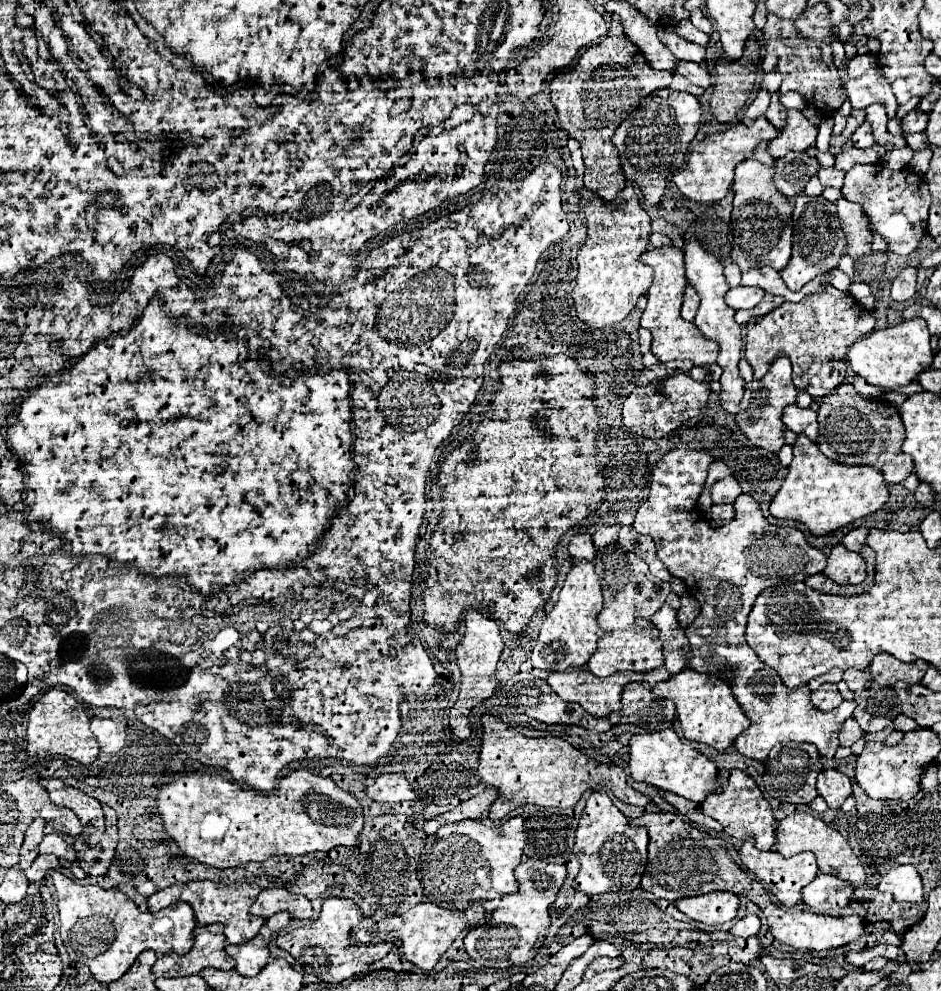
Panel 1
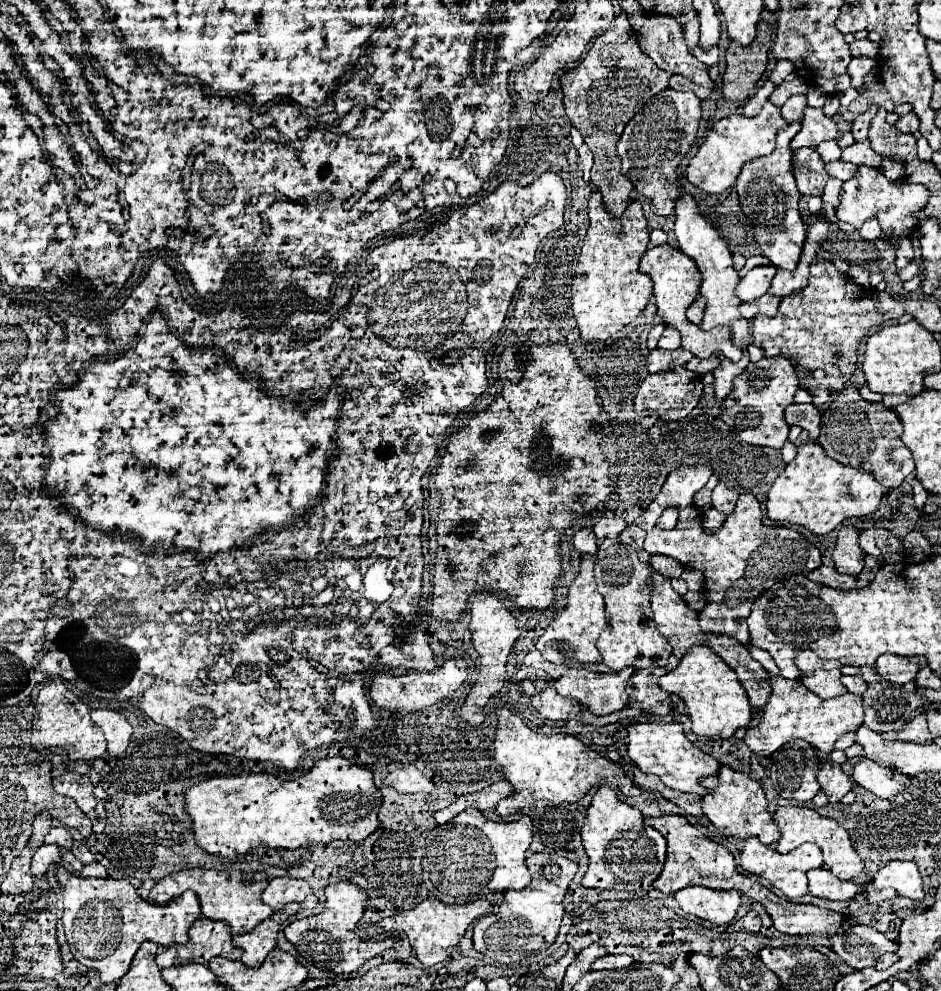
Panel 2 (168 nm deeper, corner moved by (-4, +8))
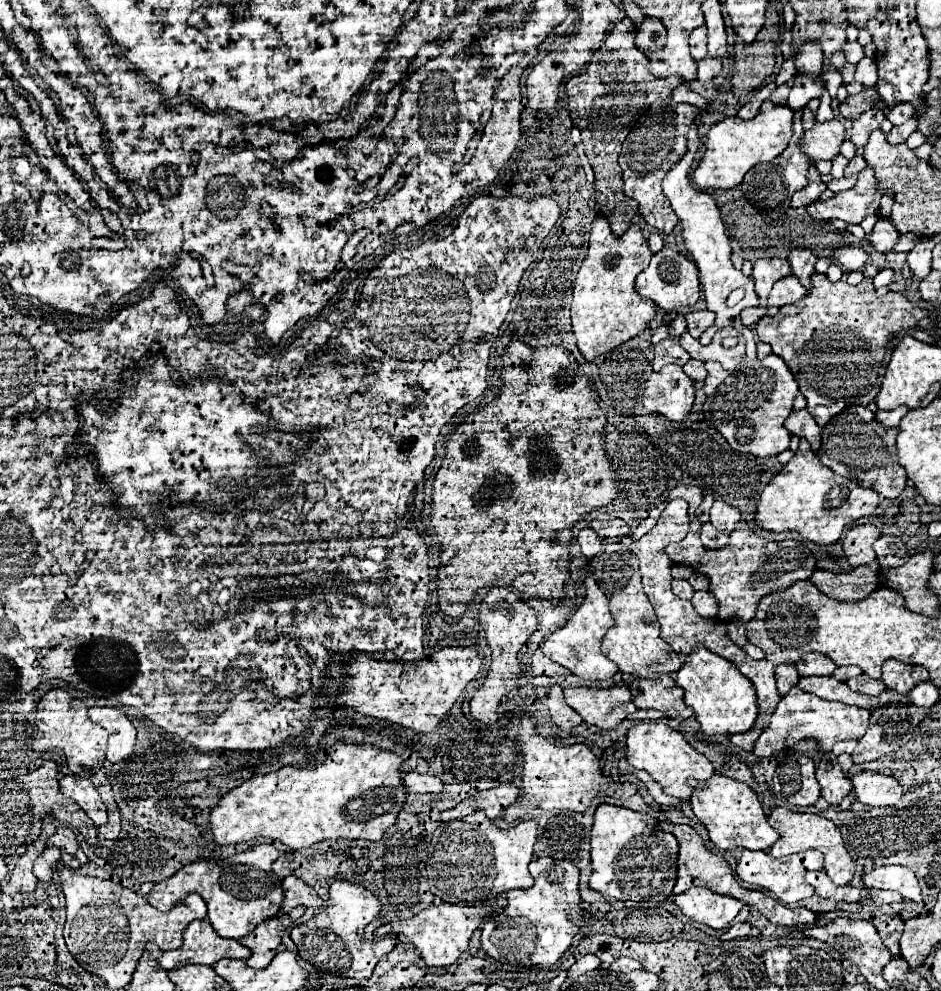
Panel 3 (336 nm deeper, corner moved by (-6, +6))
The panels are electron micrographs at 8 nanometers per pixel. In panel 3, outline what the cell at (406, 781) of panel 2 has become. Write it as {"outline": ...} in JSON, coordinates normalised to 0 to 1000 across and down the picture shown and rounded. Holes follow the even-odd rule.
{"outline":[[[436,778],[436,780],[427,782],[427,788],[429,788],[431,798],[438,798],[438,800],[465,800],[465,798],[470,798],[470,788],[459,782],[448,782],[448,780]]]}

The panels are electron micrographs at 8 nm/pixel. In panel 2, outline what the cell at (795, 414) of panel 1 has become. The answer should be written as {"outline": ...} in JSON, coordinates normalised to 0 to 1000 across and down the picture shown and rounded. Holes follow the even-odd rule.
{"outline":[[[842,407],[835,411],[835,427],[857,433],[861,437],[861,445],[867,445],[871,437],[871,415],[865,409]]]}

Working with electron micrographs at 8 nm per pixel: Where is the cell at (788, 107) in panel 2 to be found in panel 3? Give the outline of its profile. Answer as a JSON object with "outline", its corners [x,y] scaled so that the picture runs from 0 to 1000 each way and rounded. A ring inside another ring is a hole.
{"outline":[[[861,100],[857,108],[852,110],[852,126],[854,130],[863,130],[867,124],[867,110],[869,110],[869,100]]]}

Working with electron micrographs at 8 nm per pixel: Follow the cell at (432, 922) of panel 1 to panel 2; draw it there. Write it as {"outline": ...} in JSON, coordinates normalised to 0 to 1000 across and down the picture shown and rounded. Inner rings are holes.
{"outline":[[[455,905],[436,919],[419,921],[414,925],[412,935],[429,939],[434,943],[434,950],[436,950],[438,958],[442,960],[444,970],[451,976],[459,976],[463,972],[470,972],[480,962],[480,958],[489,952],[489,948],[493,946],[497,933],[504,927],[508,927],[508,925],[521,921],[521,919],[523,919],[523,913],[519,909],[514,909],[514,907],[502,909],[502,911],[491,911],[491,913],[474,913],[474,911],[465,909],[463,905]]]}

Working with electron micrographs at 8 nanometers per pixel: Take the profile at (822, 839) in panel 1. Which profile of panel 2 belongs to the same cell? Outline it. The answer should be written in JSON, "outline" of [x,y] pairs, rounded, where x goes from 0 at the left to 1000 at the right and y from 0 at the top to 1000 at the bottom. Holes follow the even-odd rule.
{"outline":[[[829,814],[823,822],[820,822],[823,830],[827,832],[829,837],[829,849],[825,851],[825,859],[827,861],[840,861],[842,857],[850,855],[850,851],[867,851],[874,861],[876,861],[876,873],[891,885],[891,887],[897,887],[897,889],[903,889],[908,887],[916,877],[916,869],[912,865],[912,861],[908,859],[905,855],[905,849],[899,841],[899,837],[895,832],[891,832],[886,826],[882,824],[874,824],[869,822],[867,818],[863,816],[857,816],[857,814]]]}

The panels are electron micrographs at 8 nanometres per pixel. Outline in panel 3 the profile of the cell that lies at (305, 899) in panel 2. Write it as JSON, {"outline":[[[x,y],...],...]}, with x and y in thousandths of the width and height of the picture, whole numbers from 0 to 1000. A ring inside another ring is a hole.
{"outline":[[[306,883],[300,889],[300,897],[302,897],[302,909],[300,909],[302,921],[308,921],[308,917],[312,917],[317,913],[323,913],[323,915],[340,915],[342,913],[342,907],[336,903],[336,899],[312,883]]]}

